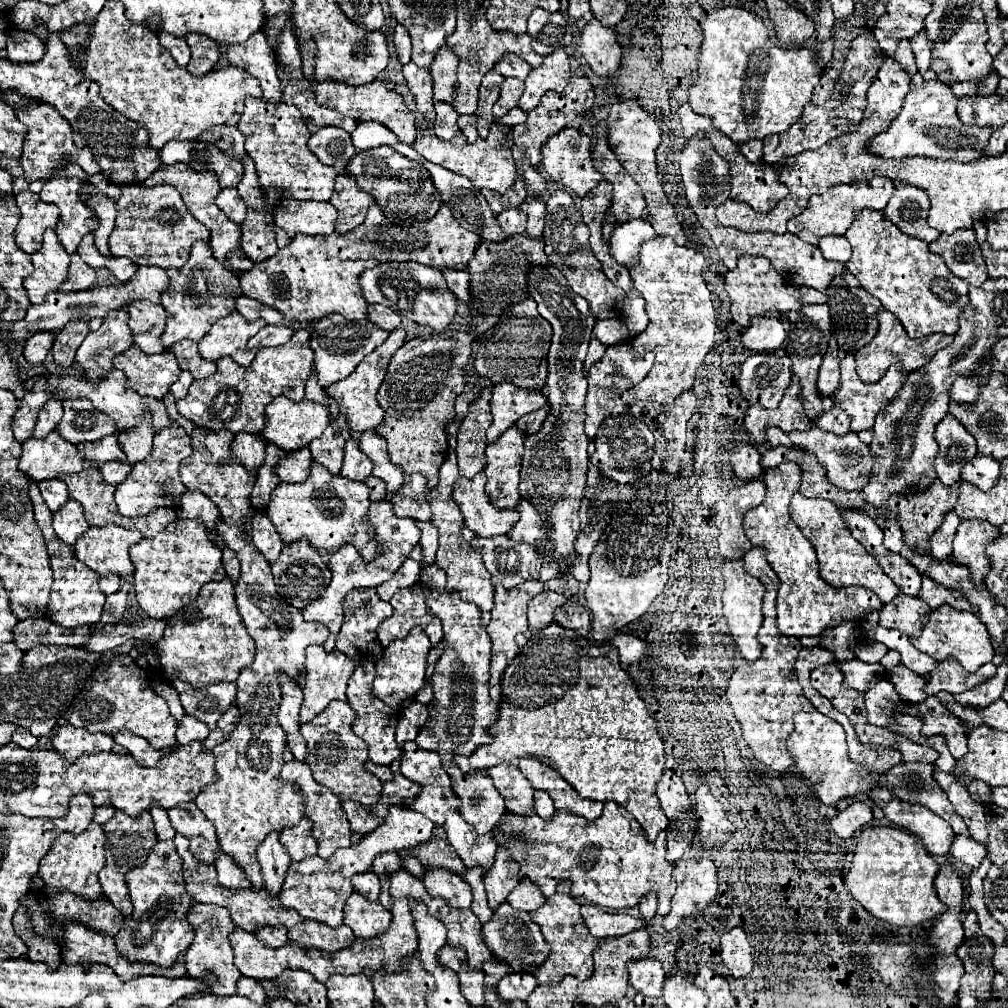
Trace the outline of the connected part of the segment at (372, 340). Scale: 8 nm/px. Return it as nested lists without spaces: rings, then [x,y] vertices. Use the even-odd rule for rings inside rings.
[[[330,314],[322,318],[310,336],[310,344],[314,346],[314,366],[318,372],[318,384],[328,388],[330,384],[336,384],[338,380],[352,374],[362,362],[362,358],[374,348],[378,348],[386,338],[388,332],[376,328],[370,320],[346,320],[340,314]]]

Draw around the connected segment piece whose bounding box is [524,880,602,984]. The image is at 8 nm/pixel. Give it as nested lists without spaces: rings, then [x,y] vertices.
[[[562,880],[558,884],[556,892],[538,910],[532,910],[529,913],[531,920],[538,922],[546,942],[550,944],[550,954],[548,954],[546,962],[540,964],[540,968],[524,970],[524,972],[532,972],[532,976],[538,980],[538,984],[556,984],[566,974],[586,980],[592,974],[592,952],[594,952],[594,948],[598,948],[598,944],[602,940],[590,934],[584,918],[582,918],[582,912],[580,912],[582,906],[570,894],[570,888],[572,888],[572,884],[568,880]]]

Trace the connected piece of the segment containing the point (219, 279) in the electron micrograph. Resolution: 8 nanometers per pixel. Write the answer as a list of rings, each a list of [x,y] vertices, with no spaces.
[[[196,242],[190,252],[190,260],[180,270],[166,270],[170,276],[170,288],[162,294],[162,306],[166,310],[166,328],[162,334],[164,348],[170,348],[178,340],[190,338],[200,342],[210,326],[234,310],[234,300],[242,296],[238,276],[224,268],[214,256],[208,242]]]

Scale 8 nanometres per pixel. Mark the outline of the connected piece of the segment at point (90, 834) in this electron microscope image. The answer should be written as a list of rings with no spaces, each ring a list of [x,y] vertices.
[[[92,822],[78,836],[72,832],[64,832],[56,838],[52,850],[40,860],[38,876],[44,880],[46,886],[74,892],[76,896],[84,896],[86,900],[104,898],[98,882],[98,872],[104,866],[104,844],[106,844],[106,832],[102,832],[102,826],[96,822]]]

